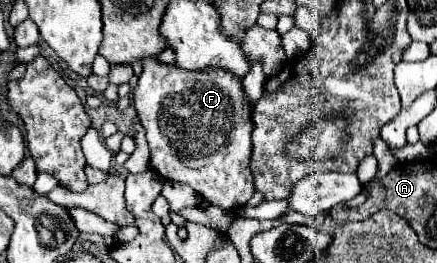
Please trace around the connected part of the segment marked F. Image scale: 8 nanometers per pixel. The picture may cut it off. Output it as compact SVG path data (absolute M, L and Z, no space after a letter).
M145 57L141 63L143 73L135 87L133 107L145 129L145 137L151 151L151 167L165 179L187 183L215 207L221 207L225 211L235 211L243 207L255 193L255 189L253 189L253 175L249 169L249 159L253 151L251 143L253 121L249 101L241 87L241 79L233 77L223 69L205 69L205 71L173 69L173 65L159 63L153 57Z

